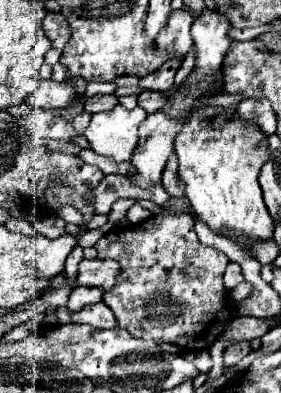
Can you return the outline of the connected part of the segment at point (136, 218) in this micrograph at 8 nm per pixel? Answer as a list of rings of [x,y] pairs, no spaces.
[[[135,202],[133,208],[129,208],[129,212],[127,212],[127,220],[131,224],[141,224],[147,218],[151,218],[151,212],[147,208],[143,208],[139,202]]]

